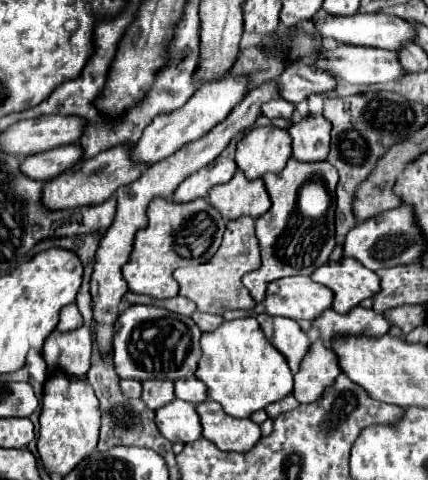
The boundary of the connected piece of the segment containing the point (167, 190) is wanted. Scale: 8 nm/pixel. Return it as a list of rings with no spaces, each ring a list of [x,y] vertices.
[[[269,79],[269,81],[261,83],[259,87],[249,91],[249,95],[229,113],[229,117],[225,121],[221,121],[217,127],[213,127],[213,131],[205,133],[201,139],[197,139],[193,143],[187,143],[187,147],[181,147],[179,151],[175,151],[165,161],[159,161],[157,165],[151,165],[137,181],[117,189],[117,215],[115,215],[113,225],[101,237],[101,243],[99,243],[99,249],[97,249],[97,255],[95,255],[95,271],[93,271],[93,277],[91,277],[95,341],[97,341],[97,347],[99,347],[103,357],[111,355],[111,349],[113,349],[113,327],[115,327],[115,321],[119,317],[119,309],[117,307],[121,303],[121,297],[127,293],[127,283],[121,277],[121,265],[125,265],[127,259],[129,259],[135,231],[145,227],[145,223],[147,223],[145,211],[147,211],[149,201],[153,201],[155,197],[171,199],[175,189],[181,185],[181,181],[185,181],[189,175],[197,173],[199,169],[207,167],[209,163],[213,163],[235,135],[239,135],[245,129],[249,129],[255,123],[255,119],[259,115],[263,115],[261,113],[261,105],[271,101],[271,99],[275,99],[275,97],[279,97],[279,83],[277,83],[277,79]]]

